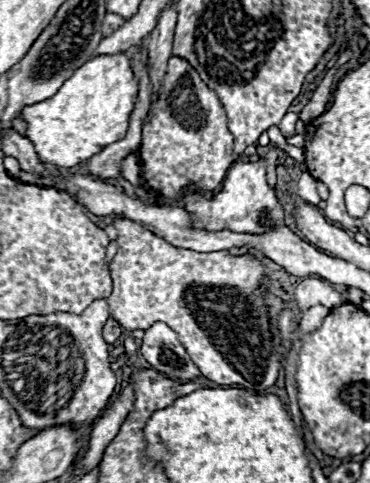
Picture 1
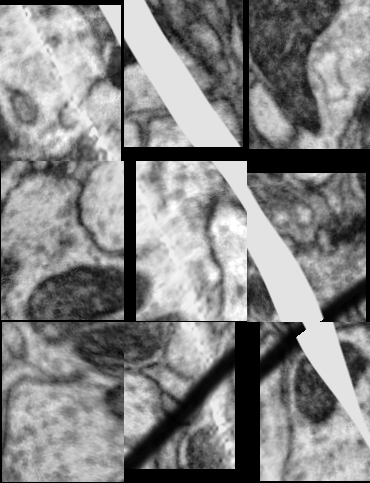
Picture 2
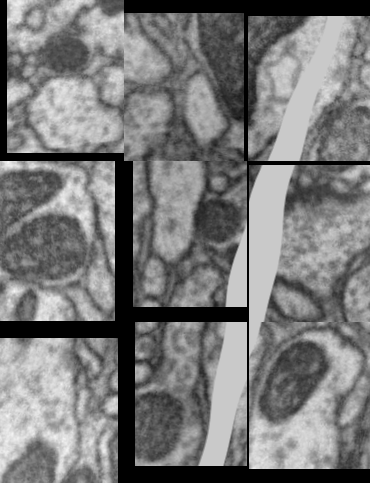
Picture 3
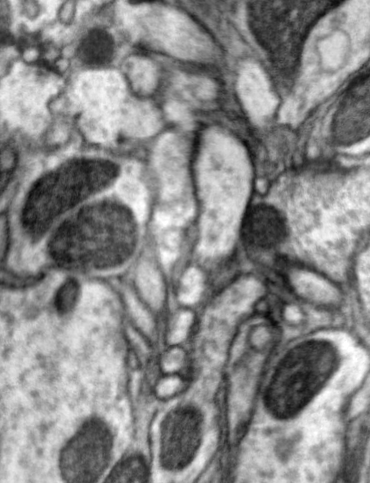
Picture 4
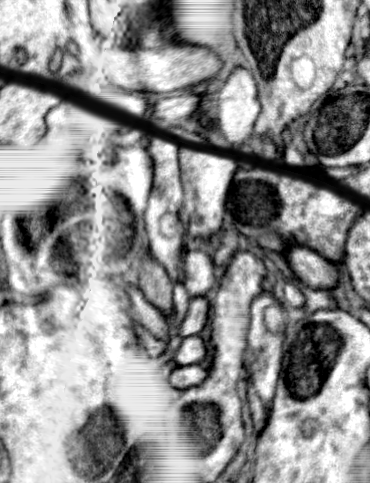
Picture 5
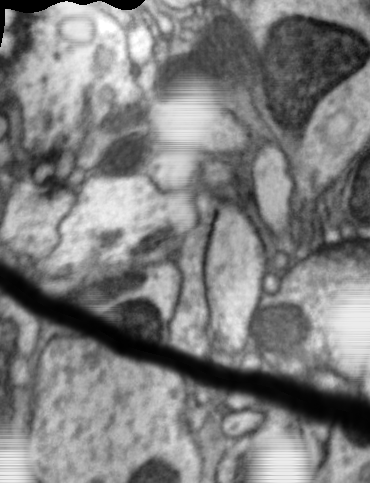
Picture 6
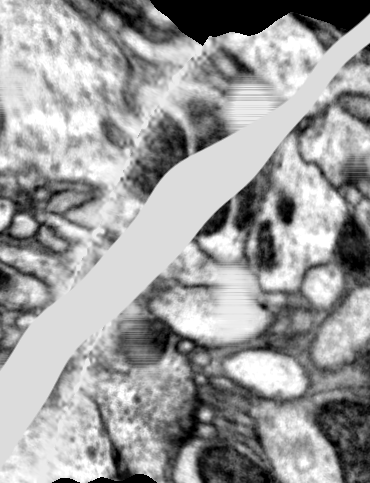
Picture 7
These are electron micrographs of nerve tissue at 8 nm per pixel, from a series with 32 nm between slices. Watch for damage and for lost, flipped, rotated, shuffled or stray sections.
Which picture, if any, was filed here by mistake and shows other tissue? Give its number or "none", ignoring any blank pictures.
1

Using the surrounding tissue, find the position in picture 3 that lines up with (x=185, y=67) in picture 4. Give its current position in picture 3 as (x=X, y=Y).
(x=145, y=92)

